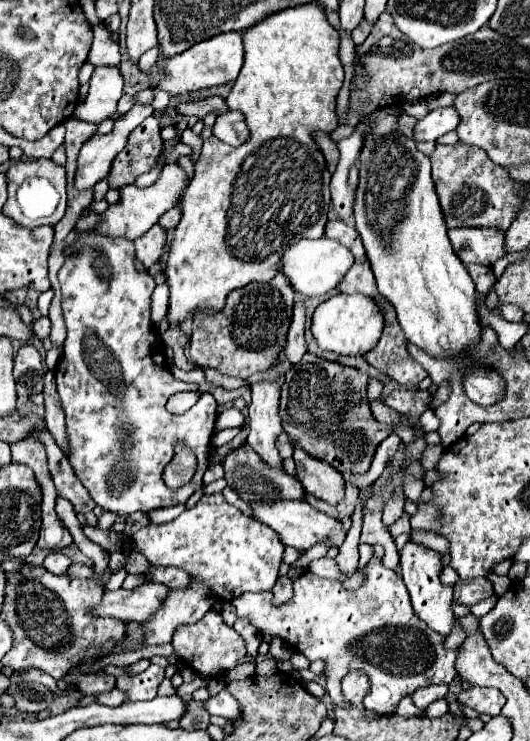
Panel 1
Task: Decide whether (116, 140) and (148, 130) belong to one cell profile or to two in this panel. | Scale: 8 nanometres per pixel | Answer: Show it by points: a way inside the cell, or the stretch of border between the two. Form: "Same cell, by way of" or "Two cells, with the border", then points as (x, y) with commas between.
Two cells, with the border (107, 179), (114, 158), (124, 150), (134, 128), (140, 126), (146, 118), (156, 114)

